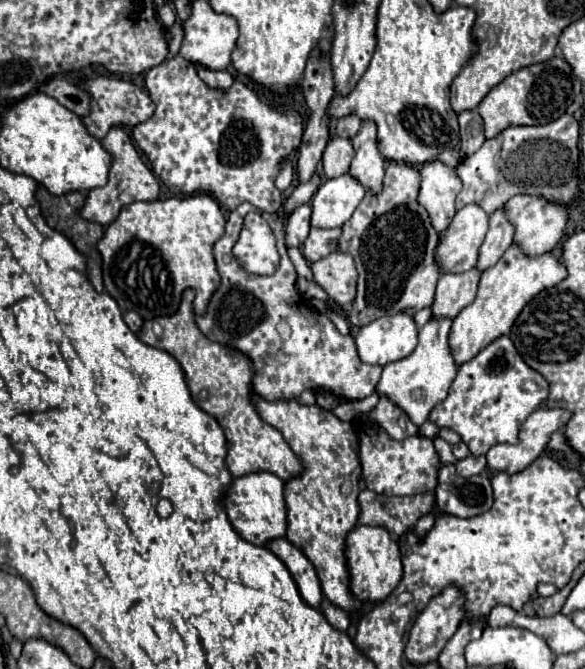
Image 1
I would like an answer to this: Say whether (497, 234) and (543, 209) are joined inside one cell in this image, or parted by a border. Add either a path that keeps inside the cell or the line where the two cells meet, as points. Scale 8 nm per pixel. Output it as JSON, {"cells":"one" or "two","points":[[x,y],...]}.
{"cells":"two","points":[[505,206],[507,209],[507,214],[509,216],[509,220],[513,222],[515,227],[514,243]]}

